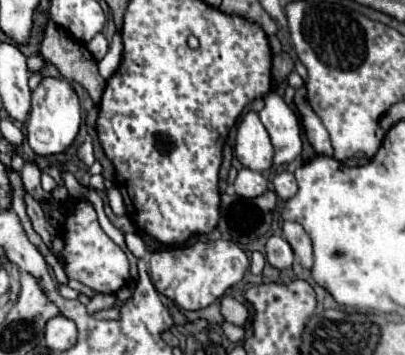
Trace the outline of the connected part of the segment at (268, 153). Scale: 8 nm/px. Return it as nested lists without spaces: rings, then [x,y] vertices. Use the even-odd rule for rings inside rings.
[[[247,112],[239,124],[237,140],[235,140],[235,156],[245,168],[257,172],[271,168],[273,146],[257,112]]]

